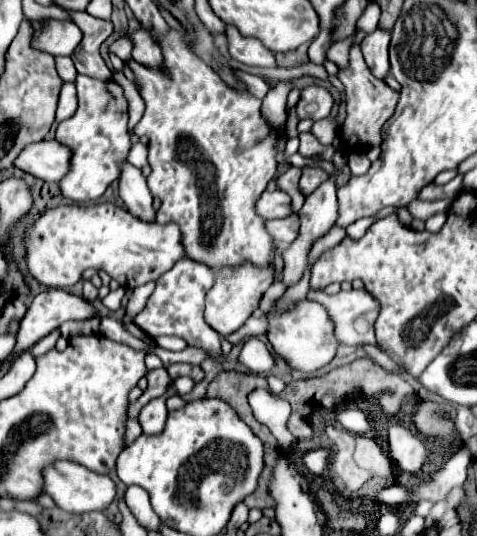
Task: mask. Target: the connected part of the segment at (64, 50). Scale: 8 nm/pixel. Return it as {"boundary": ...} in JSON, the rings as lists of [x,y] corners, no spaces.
{"boundary":[[[48,18],[44,22],[34,22],[34,28],[34,46],[54,56],[70,56],[82,40],[82,30],[74,22],[60,22]]]}

